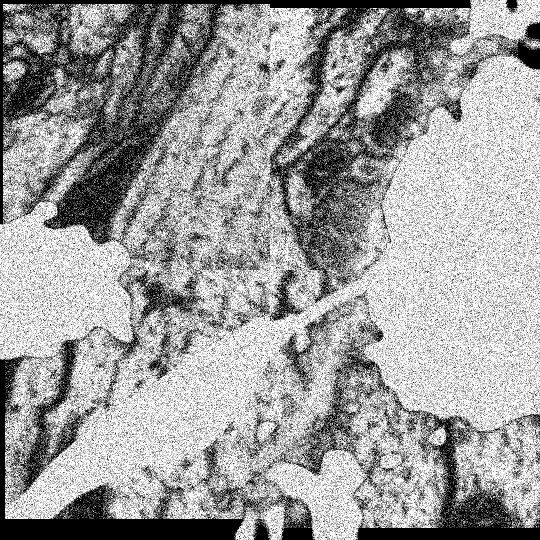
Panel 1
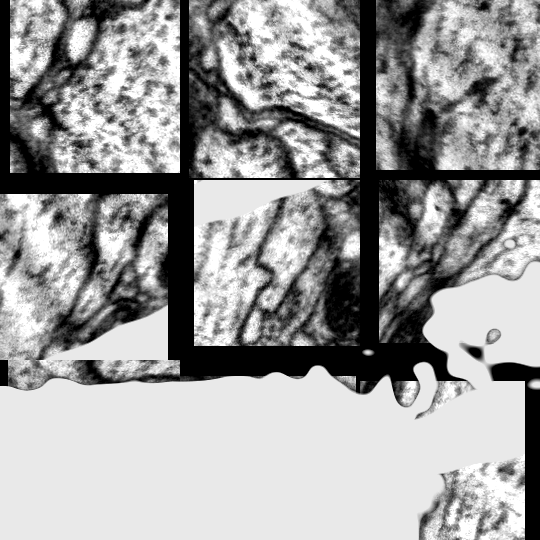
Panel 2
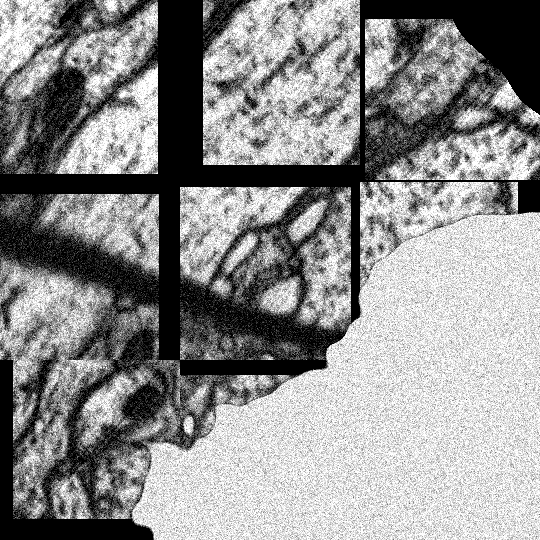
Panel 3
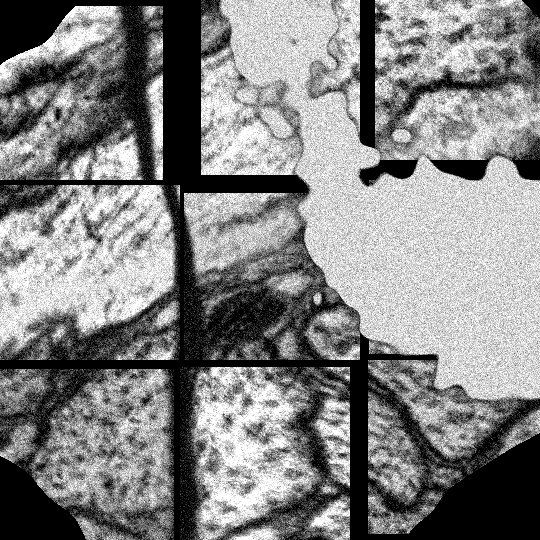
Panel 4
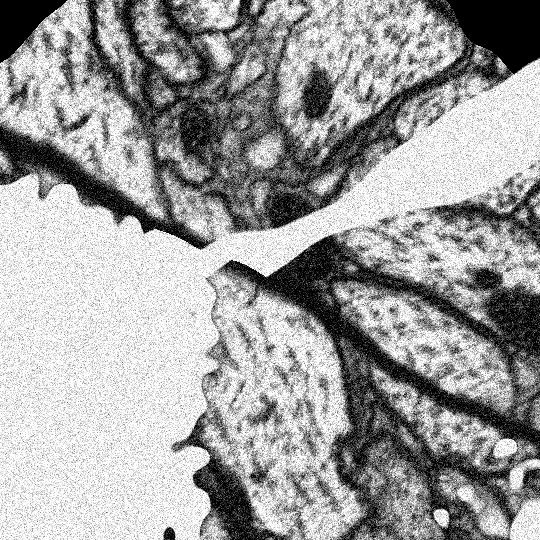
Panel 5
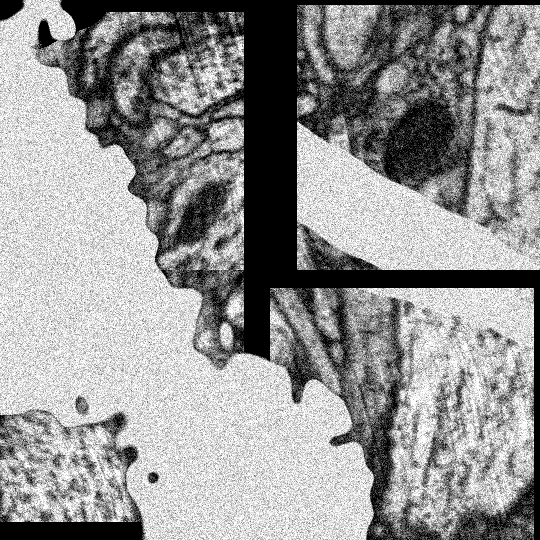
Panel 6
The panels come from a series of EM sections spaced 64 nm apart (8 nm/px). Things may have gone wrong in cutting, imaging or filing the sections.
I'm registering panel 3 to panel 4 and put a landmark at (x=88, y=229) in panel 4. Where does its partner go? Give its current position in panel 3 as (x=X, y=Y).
(x=249, y=92)

